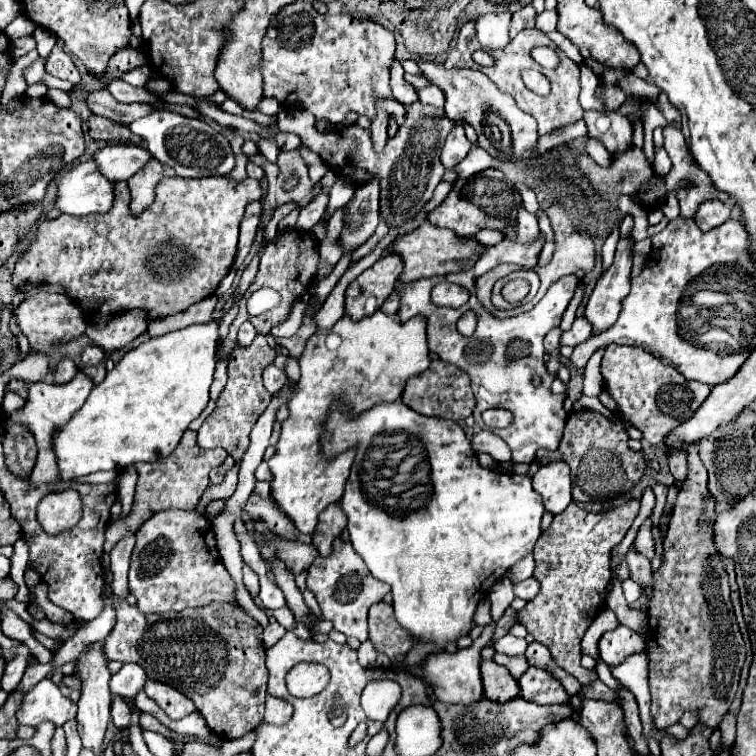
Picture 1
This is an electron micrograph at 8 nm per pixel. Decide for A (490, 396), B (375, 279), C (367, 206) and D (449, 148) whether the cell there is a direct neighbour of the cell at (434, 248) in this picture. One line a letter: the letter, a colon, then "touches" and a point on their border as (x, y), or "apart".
A: touches (444, 274)
B: touches (402, 262)
C: apart
D: apart

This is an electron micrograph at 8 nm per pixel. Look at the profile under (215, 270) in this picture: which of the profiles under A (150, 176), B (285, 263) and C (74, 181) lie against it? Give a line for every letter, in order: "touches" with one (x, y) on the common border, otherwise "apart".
A: touches (154, 197)
B: apart
C: touches (97, 212)

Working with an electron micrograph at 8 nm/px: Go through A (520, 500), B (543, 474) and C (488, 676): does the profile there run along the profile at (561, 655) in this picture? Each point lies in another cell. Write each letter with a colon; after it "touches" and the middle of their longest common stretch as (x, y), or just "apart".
A: touches (536, 541)
B: touches (564, 509)
C: apart

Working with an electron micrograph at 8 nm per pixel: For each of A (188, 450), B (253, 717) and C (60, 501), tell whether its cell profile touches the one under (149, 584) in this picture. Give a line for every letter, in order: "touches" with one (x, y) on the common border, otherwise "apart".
A: touches (160, 511)
B: touches (183, 608)
C: apart

